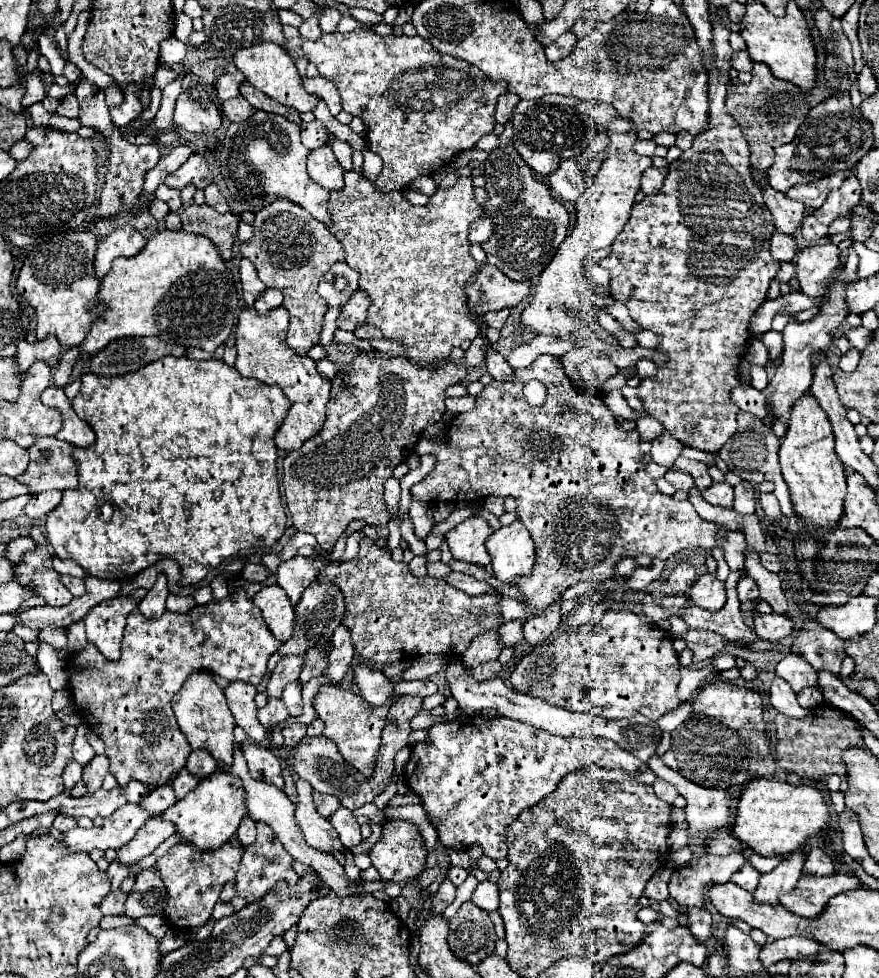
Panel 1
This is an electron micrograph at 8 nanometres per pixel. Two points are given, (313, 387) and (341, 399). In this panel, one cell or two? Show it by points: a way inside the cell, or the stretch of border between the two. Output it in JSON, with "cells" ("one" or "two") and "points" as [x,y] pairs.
{"cells":"two","points":[[287,453],[298,449],[308,438],[318,433],[319,429],[322,429],[322,424],[325,420],[326,404],[331,396],[331,382],[329,379]]}

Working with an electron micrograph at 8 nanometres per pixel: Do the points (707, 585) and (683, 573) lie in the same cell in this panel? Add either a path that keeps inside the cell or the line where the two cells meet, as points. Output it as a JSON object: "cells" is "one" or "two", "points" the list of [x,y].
{"cells":"two","points":[[686,596],[686,594],[688,594],[689,591],[691,591],[692,586],[695,584],[696,576]]}

